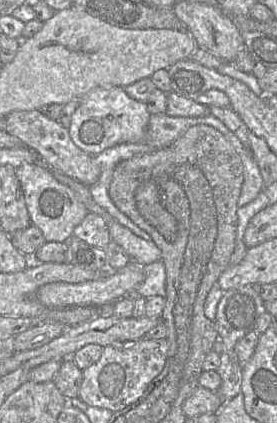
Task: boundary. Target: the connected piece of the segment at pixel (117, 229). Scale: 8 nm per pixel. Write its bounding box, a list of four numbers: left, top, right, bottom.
[109,222,162,266]

